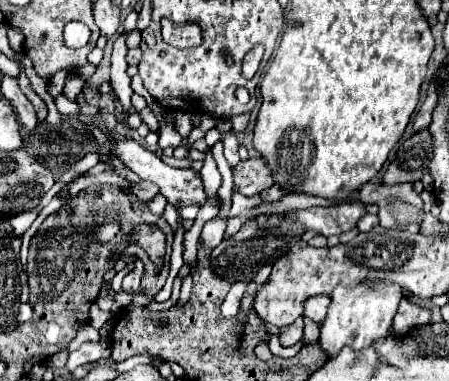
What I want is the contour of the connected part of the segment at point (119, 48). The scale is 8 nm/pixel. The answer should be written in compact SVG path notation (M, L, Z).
M120 34L120 38L114 40L110 82L112 82L112 88L114 88L116 96L120 98L122 106L124 106L124 114L128 114L128 108L130 108L130 96L132 96L130 76L126 74L126 68L128 68L126 54L128 54L128 48L126 48L126 34Z

